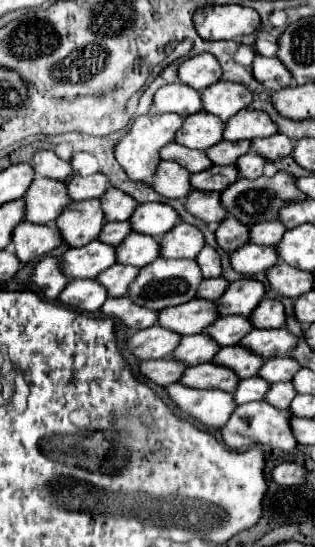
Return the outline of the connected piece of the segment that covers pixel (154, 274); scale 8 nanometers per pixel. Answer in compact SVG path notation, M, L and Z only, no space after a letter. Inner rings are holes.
M157 258L139 270L137 278L129 286L127 296L139 306L145 306L151 310L163 310L167 306L179 306L179 304L193 300L201 280L203 280L203 276L201 276L201 270L197 268L195 260L161 260L161 258Z

